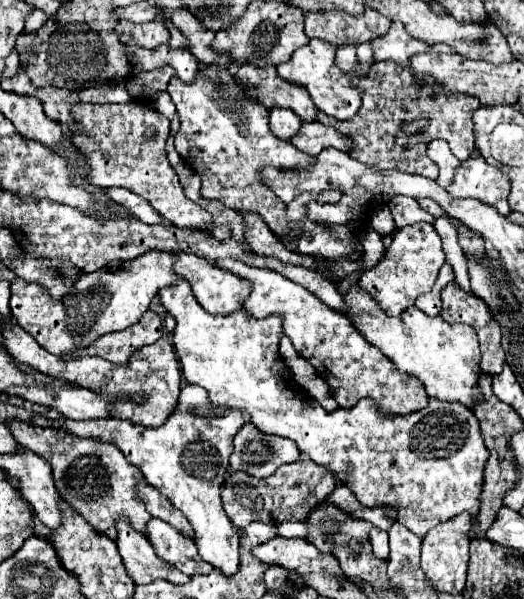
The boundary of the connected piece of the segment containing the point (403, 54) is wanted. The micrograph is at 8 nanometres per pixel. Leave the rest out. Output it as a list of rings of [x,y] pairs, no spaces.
[[[392,23],[386,35],[370,41],[370,47],[374,49],[378,61],[394,61],[398,65],[408,65],[412,55],[428,51],[428,45],[408,35],[402,23]]]

